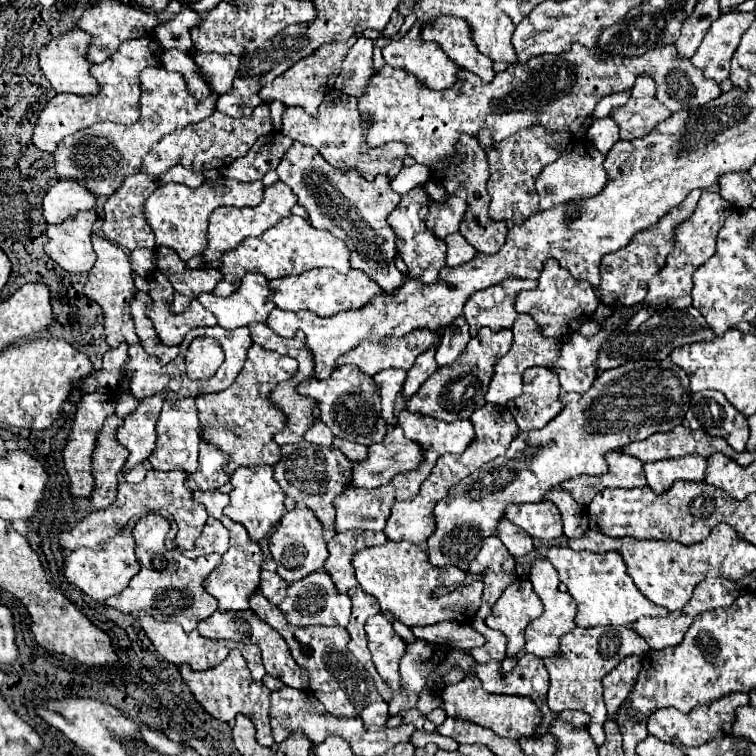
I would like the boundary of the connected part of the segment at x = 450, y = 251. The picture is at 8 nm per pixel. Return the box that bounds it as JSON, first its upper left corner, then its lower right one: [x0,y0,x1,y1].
[444,232,476,267]

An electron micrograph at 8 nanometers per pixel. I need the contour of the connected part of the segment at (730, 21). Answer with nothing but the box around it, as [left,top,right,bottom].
[690,11,754,83]

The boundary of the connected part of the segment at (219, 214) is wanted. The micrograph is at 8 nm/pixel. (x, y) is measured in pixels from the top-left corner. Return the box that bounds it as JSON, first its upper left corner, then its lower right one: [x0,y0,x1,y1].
[202,181,296,263]

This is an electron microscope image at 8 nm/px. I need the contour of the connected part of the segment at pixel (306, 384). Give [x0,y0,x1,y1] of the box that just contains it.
[298,365,386,445]

